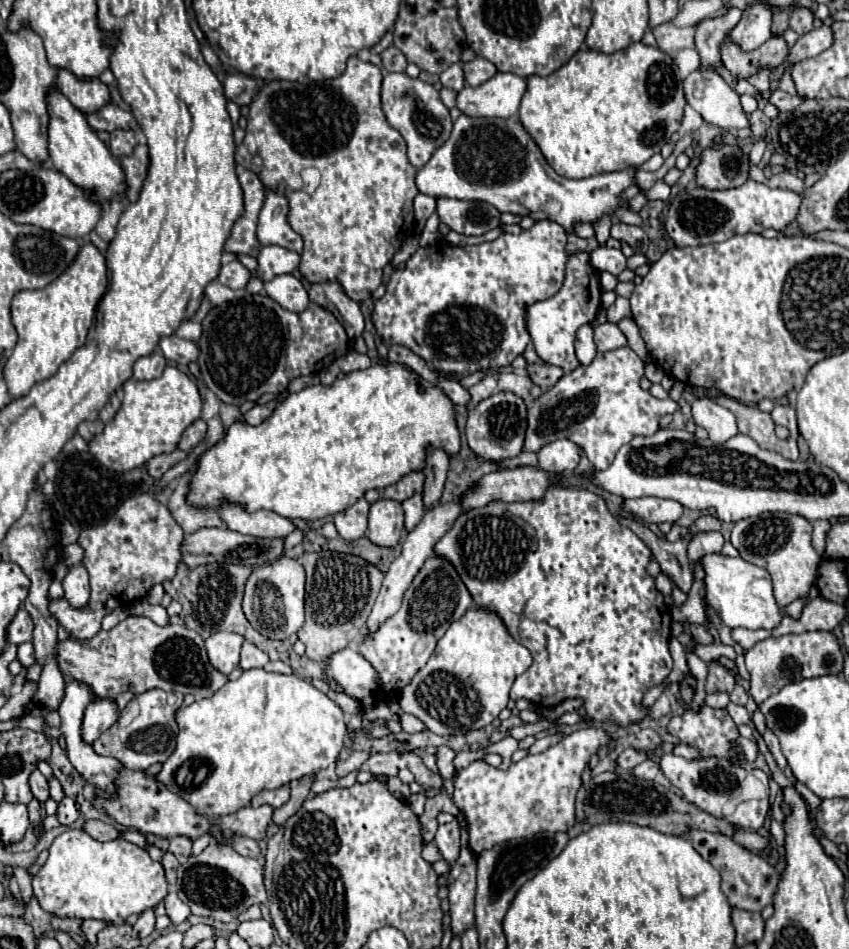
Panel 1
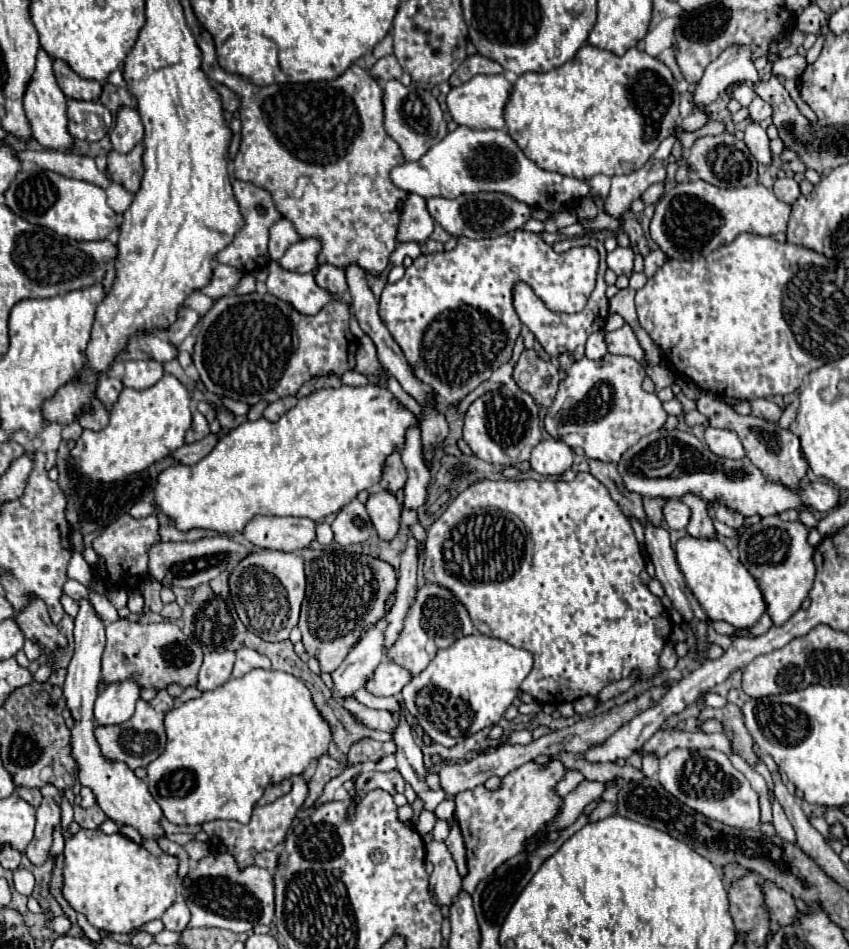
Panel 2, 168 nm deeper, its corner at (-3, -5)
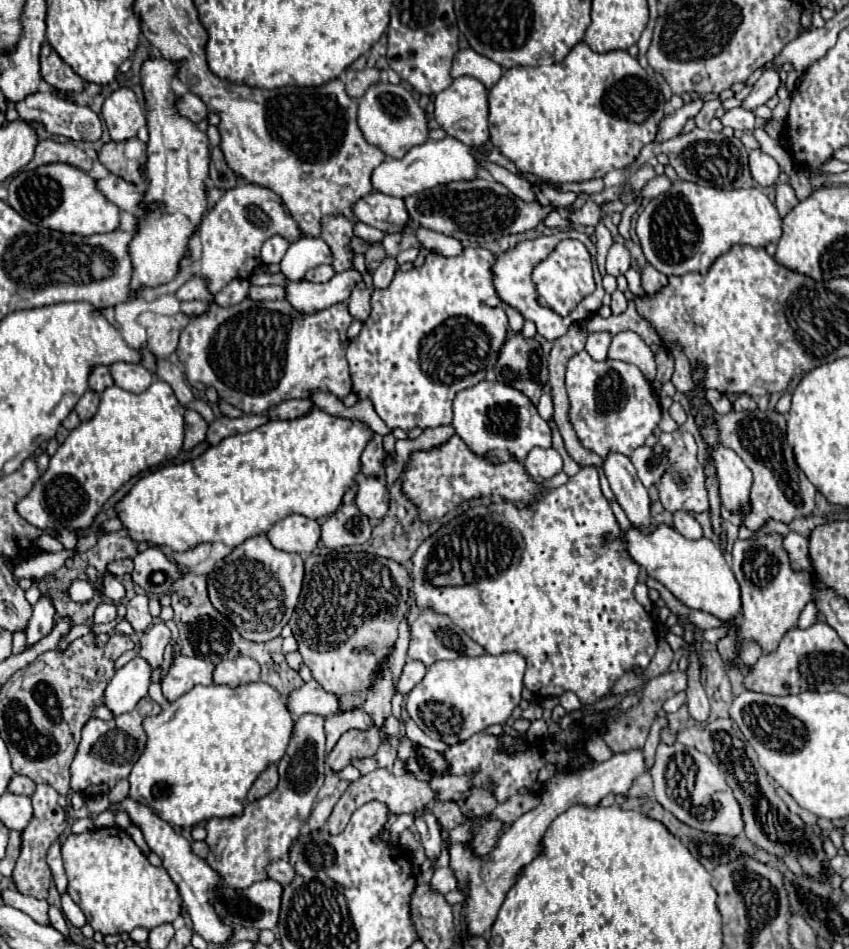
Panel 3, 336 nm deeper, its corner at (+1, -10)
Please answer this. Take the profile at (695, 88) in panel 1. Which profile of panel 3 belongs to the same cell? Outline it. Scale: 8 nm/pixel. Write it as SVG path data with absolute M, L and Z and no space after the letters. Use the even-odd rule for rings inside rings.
M755 149L749 155L749 167L751 167L751 175L753 179L761 185L761 187L769 187L777 183L779 177L779 165L775 163L773 157L769 157L767 153Z

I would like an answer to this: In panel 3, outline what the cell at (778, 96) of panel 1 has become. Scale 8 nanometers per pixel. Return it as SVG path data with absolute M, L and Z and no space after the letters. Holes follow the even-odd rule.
M737 107L737 109L725 111L725 115L721 117L721 123L725 127L733 127L733 129L739 129L739 131L753 131L755 115L751 111L745 111L745 109Z

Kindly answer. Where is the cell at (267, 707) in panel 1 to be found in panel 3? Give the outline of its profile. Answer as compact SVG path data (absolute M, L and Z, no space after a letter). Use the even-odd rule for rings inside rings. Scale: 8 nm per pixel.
M247 683L235 689L225 685L197 685L177 701L169 703L159 715L145 717L143 727L147 733L147 743L141 759L137 759L127 777L131 789L137 787L143 801L163 821L175 827L195 827L211 817L241 815L253 781L261 771L265 771L271 763L279 763L285 755L293 733L293 717L287 711L279 691L267 683Z

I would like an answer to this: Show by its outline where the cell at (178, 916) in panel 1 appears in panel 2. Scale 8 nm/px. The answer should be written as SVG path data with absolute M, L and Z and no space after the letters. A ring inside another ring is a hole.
M175 902L167 908L167 912L163 914L163 924L167 930L173 930L173 932L183 932L191 920L191 912L189 908L185 906L185 902Z

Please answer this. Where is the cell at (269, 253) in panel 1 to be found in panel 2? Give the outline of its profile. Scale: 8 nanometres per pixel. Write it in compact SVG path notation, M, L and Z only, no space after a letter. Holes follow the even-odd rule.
M299 240L291 246L283 258L277 260L277 266L283 270L293 270L299 274L313 272L317 268L317 252L321 250L319 240Z

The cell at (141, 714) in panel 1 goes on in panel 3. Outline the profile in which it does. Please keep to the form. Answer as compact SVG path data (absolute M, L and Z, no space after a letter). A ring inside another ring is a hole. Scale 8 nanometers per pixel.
M143 697L137 707L125 715L119 715L111 721L89 719L83 727L83 737L77 747L75 759L71 763L71 789L79 795L101 795L115 787L119 779L125 779L145 749L145 731L143 719L149 715L157 715L161 707L151 699Z

